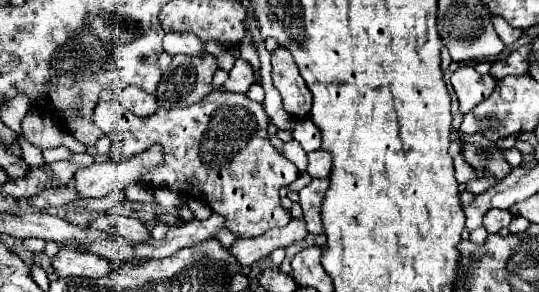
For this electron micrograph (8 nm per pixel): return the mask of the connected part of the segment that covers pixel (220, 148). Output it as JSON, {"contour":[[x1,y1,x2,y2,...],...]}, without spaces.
{"contour":[[213,91,203,101,185,107,185,109,157,109,151,117,135,117,127,113,123,105,117,101,99,101,93,111,93,123,111,139,109,157,115,161,125,161,141,151,145,151,153,143,161,143,165,149,165,161,161,167,151,171,143,183,151,187,167,187,173,191,181,191,185,195,203,199,215,213,227,219,229,231,237,237,257,237,273,227,283,227,289,223,289,211,283,209,279,201,279,189,287,187,299,177,299,169,285,155,277,153,269,141,269,117,265,113,263,103,251,101,241,93,223,93]]}

